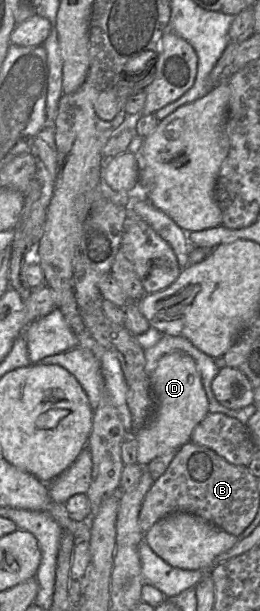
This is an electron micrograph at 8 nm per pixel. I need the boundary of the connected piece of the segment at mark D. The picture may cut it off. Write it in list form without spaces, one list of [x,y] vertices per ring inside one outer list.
[[[178,350],[163,355],[150,376],[150,385],[155,401],[155,409],[147,424],[135,434],[138,448],[137,463],[141,466],[146,466],[154,458],[172,450],[179,450],[179,448],[190,441],[191,434],[196,425],[209,413],[208,398],[201,376],[196,368],[195,360],[184,351]]]

